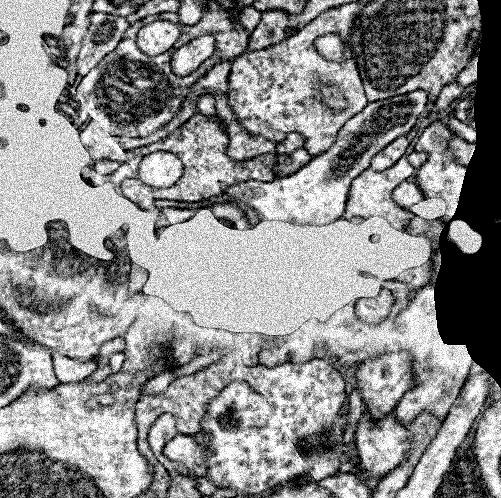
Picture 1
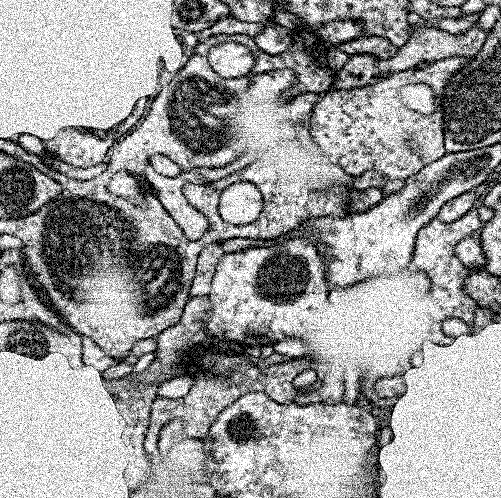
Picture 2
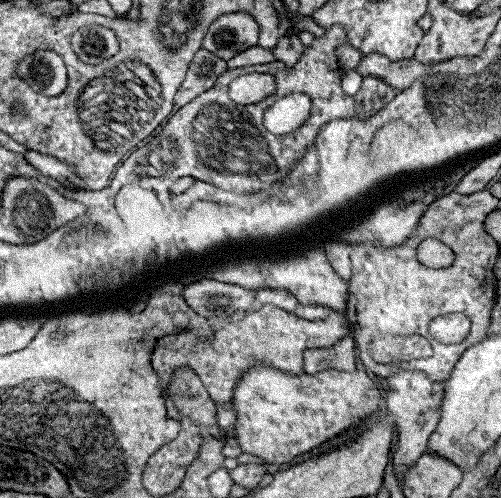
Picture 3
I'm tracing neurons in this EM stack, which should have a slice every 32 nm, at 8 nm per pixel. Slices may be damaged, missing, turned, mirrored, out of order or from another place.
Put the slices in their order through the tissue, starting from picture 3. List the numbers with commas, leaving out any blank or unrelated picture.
3, 1, 2

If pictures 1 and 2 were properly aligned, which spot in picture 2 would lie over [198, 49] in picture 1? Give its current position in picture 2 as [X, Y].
[277, 79]

